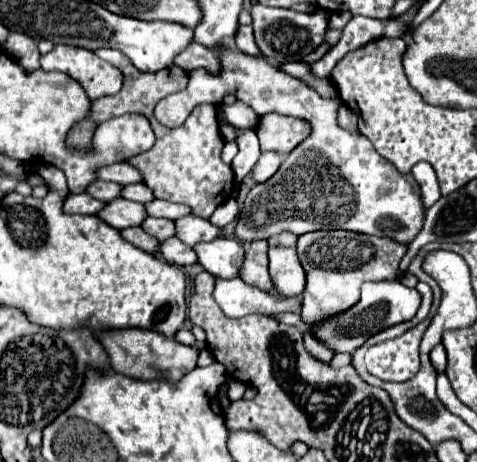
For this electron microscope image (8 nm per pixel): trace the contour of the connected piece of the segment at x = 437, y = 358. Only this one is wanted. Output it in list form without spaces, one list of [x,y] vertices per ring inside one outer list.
[[[437,344],[433,350],[431,350],[431,362],[435,366],[435,370],[441,374],[445,372],[445,364],[447,364],[447,354],[445,354],[445,348],[443,344]]]

